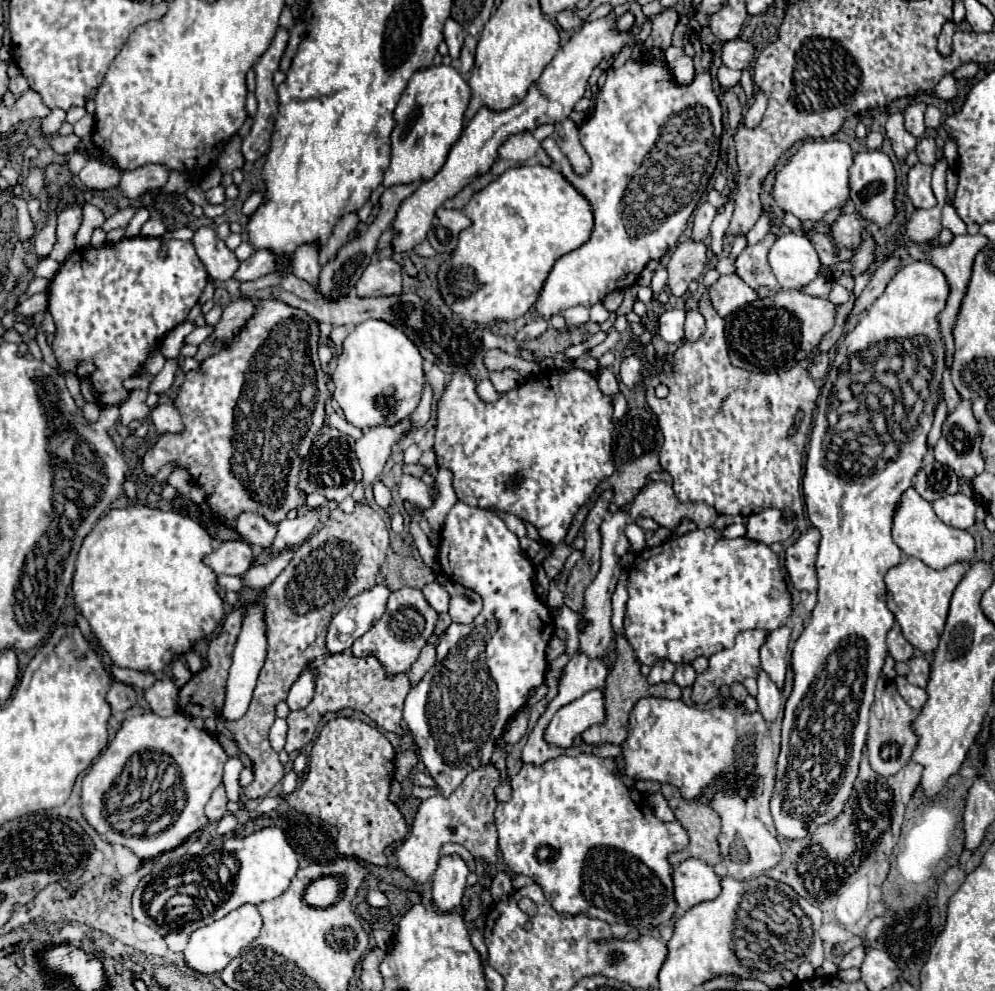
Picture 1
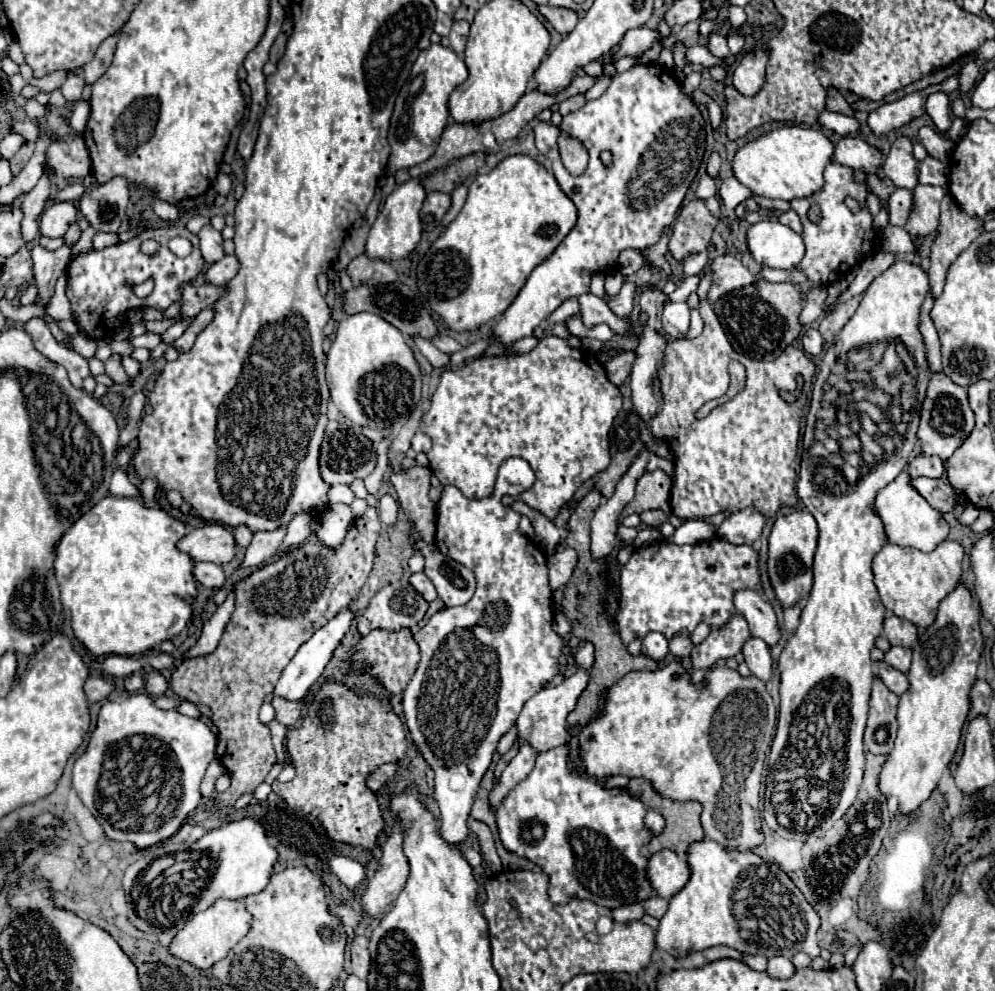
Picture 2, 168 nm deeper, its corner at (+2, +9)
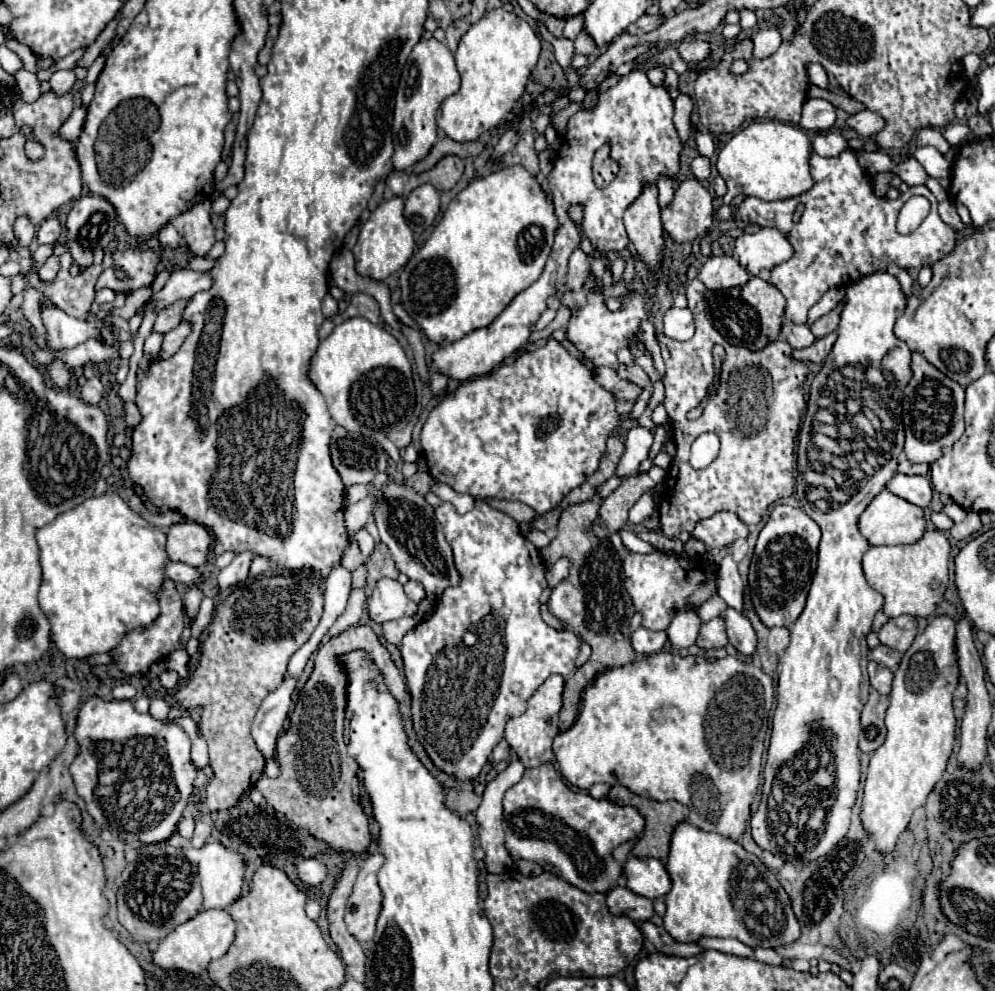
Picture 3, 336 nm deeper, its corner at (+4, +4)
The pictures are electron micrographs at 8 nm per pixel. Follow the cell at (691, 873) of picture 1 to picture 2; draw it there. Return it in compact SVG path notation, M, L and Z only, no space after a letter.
M658 851L648 861L650 883L662 899L672 899L684 883L688 883L688 861L680 857L676 851Z

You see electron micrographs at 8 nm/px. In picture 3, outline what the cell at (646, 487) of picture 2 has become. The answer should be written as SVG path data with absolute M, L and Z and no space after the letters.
M653 465L647 473L634 474L623 479L622 484L608 498L602 500L600 516L594 524L604 526L608 532L618 532L626 524L632 504L642 496L642 492L650 492L652 486L663 481L665 475L665 470Z

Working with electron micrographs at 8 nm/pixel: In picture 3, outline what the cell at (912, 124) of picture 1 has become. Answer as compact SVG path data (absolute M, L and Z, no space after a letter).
M860 110L856 114L850 114L846 118L846 124L850 128L854 128L862 138L870 138L870 136L874 136L876 132L880 132L884 128L884 118L870 112L870 110Z

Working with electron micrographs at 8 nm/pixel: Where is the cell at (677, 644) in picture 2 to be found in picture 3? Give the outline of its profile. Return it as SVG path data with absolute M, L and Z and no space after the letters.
M694 608L676 612L676 616L674 616L674 620L670 622L670 628L668 628L668 638L670 638L672 646L674 648L692 646L698 638L700 624L702 624L702 620L700 620L700 616Z

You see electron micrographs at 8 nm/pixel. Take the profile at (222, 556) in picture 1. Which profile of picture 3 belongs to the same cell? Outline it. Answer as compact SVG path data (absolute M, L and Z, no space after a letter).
M196 522L172 524L166 536L166 554L172 562L184 562L190 566L202 566L206 562L212 540L204 526Z

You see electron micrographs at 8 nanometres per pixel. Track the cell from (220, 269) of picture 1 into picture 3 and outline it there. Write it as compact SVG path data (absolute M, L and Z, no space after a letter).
M204 200L170 222L184 238L188 248L198 256L204 256L216 242L214 226L210 222L210 208L212 208L210 200Z

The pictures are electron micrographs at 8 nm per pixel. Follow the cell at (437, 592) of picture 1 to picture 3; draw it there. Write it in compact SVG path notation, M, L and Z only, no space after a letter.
M408 580L408 582L404 584L404 592L406 592L406 596L408 596L410 600L414 600L416 604L426 598L426 592L424 592L422 584L418 584L418 582L414 582L414 580Z

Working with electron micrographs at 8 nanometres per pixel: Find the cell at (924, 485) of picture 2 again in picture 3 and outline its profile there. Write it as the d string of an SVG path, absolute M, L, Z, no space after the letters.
M898 472L890 478L886 488L892 494L896 494L920 508L926 508L932 500L932 486L930 486L930 480L924 476L906 476L906 474Z

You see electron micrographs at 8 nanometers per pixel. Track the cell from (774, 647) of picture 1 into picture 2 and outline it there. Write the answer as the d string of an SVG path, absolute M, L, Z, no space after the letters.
M750 589L736 591L734 605L746 617L752 637L764 639L768 647L774 647L780 641L780 627L776 613L772 605L764 601L762 595L758 595L758 591L750 591Z

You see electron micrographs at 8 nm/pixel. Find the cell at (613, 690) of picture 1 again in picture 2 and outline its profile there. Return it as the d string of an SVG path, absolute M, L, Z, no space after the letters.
M592 489L578 503L576 511L572 513L572 517L568 521L570 535L568 535L566 543L578 551L578 563L574 567L574 573L572 573L570 581L562 587L562 613L572 623L570 633L574 637L578 637L578 639L592 641L594 649L596 649L596 663L594 663L594 667L590 671L590 683L588 683L586 691L582 693L582 697L578 701L578 707L568 715L568 729L572 733L578 733L590 721L594 721L594 717L598 717L602 713L602 699L624 675L628 675L628 671L658 671L656 661L652 661L650 657L644 657L644 655L632 657L626 651L626 647L620 643L620 635L618 635L618 627L616 627L616 615L614 615L614 611L618 611L618 595L620 595L618 585L614 583L614 585L610 585L614 589L606 589L608 587L606 583L596 583L600 563L596 563L590 557L590 521L592 521L594 511L600 505L600 499L602 499L600 491Z

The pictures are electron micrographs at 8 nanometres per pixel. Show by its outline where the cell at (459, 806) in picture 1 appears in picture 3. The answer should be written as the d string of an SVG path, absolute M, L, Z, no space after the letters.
M372 854L364 860L360 874L354 882L352 894L346 902L344 922L348 932L358 942L368 942L374 938L378 912L382 908L382 892L378 886L378 870L384 864L384 856Z

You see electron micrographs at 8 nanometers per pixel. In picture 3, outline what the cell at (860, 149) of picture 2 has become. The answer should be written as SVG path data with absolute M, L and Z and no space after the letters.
M820 132L812 138L812 148L820 156L838 156L842 150L848 150L846 140L834 132Z

